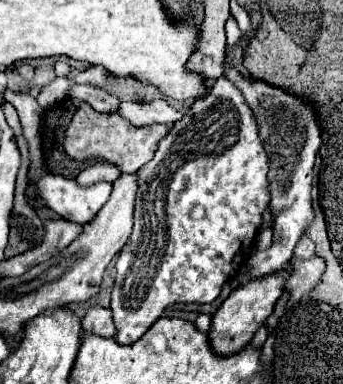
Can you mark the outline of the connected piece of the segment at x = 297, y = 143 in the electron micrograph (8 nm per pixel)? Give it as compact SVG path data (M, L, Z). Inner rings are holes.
M225 65L225 75L235 79L237 87L243 91L249 107L253 107L255 117L259 119L259 131L263 141L267 143L267 153L271 153L271 211L275 213L273 221L273 247L267 251L257 251L251 261L251 269L244 282L261 279L281 271L287 261L293 257L293 249L299 237L307 231L313 219L311 207L311 177L315 155L321 147L321 131L315 119L315 111L311 103L295 99L295 95L287 91L279 91L267 83L259 83L253 79L243 79L233 65Z

